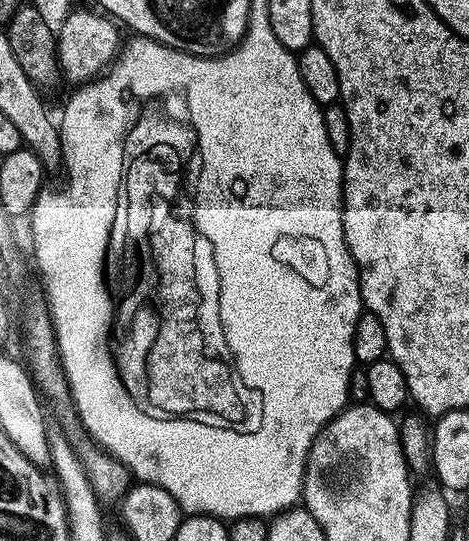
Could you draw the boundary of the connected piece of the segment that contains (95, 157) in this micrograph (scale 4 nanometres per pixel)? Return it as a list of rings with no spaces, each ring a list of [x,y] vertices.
[[[249,18],[248,30],[243,39],[227,53],[219,57],[201,57],[187,55],[185,51],[176,51],[166,47],[154,39],[132,37],[123,44],[118,58],[103,75],[81,86],[72,95],[72,100],[64,107],[64,120],[59,120],[58,128],[63,151],[63,166],[68,169],[68,187],[60,187],[57,191],[41,190],[30,212],[30,224],[33,233],[33,249],[31,258],[34,267],[40,270],[40,279],[44,282],[44,295],[48,298],[48,307],[42,303],[28,304],[22,315],[21,330],[29,331],[33,324],[41,323],[47,315],[52,317],[52,327],[56,331],[56,349],[60,357],[60,365],[64,368],[64,378],[68,380],[68,389],[61,396],[55,396],[51,402],[55,406],[64,406],[71,399],[76,402],[76,411],[80,414],[80,423],[93,435],[95,442],[107,454],[113,455],[119,463],[124,464],[137,480],[153,483],[166,489],[178,501],[181,512],[188,515],[211,515],[221,521],[234,519],[250,519],[253,517],[275,517],[301,502],[301,484],[304,481],[305,463],[308,451],[317,435],[340,411],[350,403],[348,386],[352,383],[352,370],[358,367],[354,357],[354,329],[362,314],[360,302],[360,272],[356,270],[356,262],[352,259],[350,249],[344,236],[344,169],[342,159],[331,148],[326,135],[323,121],[324,112],[319,103],[310,97],[302,77],[298,73],[297,56],[285,49],[278,37],[272,35],[267,21],[257,23],[256,18]]]

